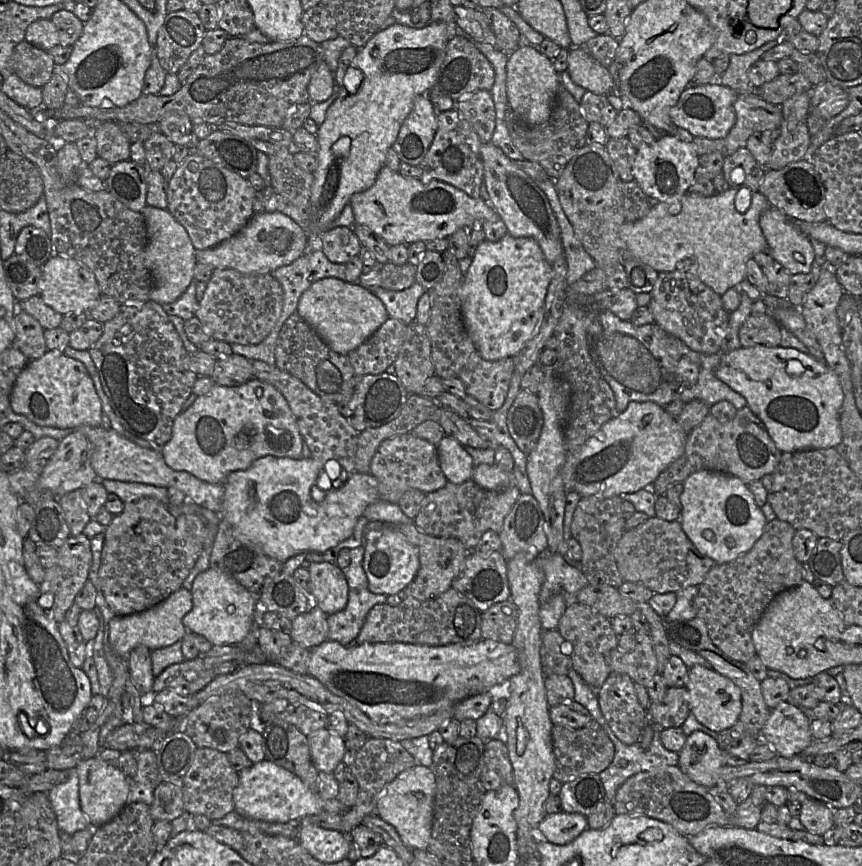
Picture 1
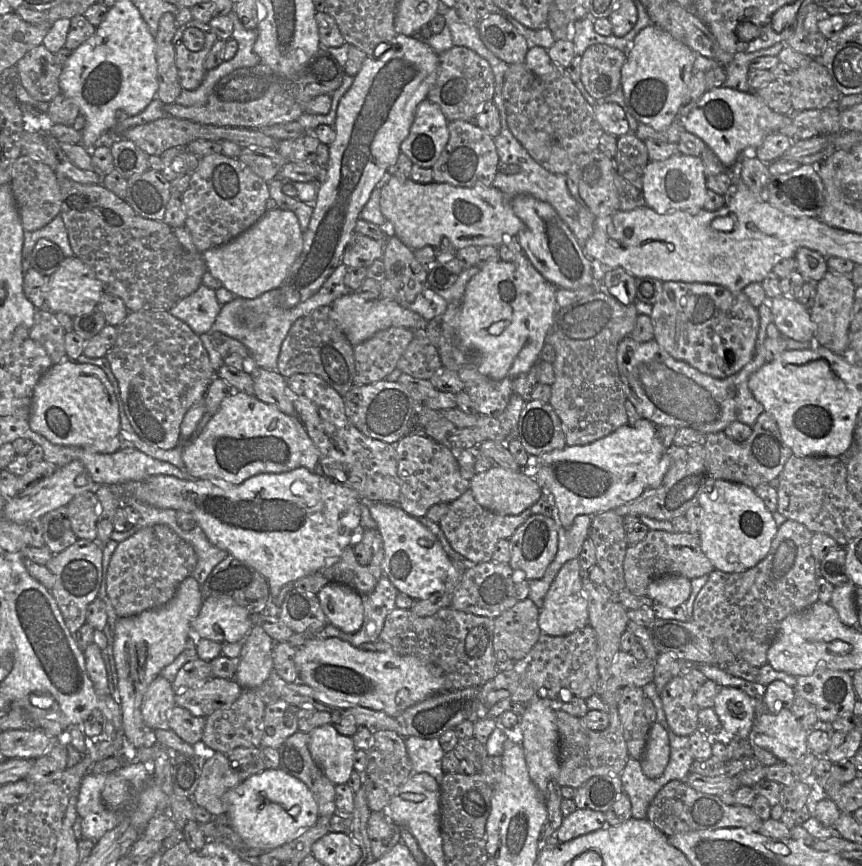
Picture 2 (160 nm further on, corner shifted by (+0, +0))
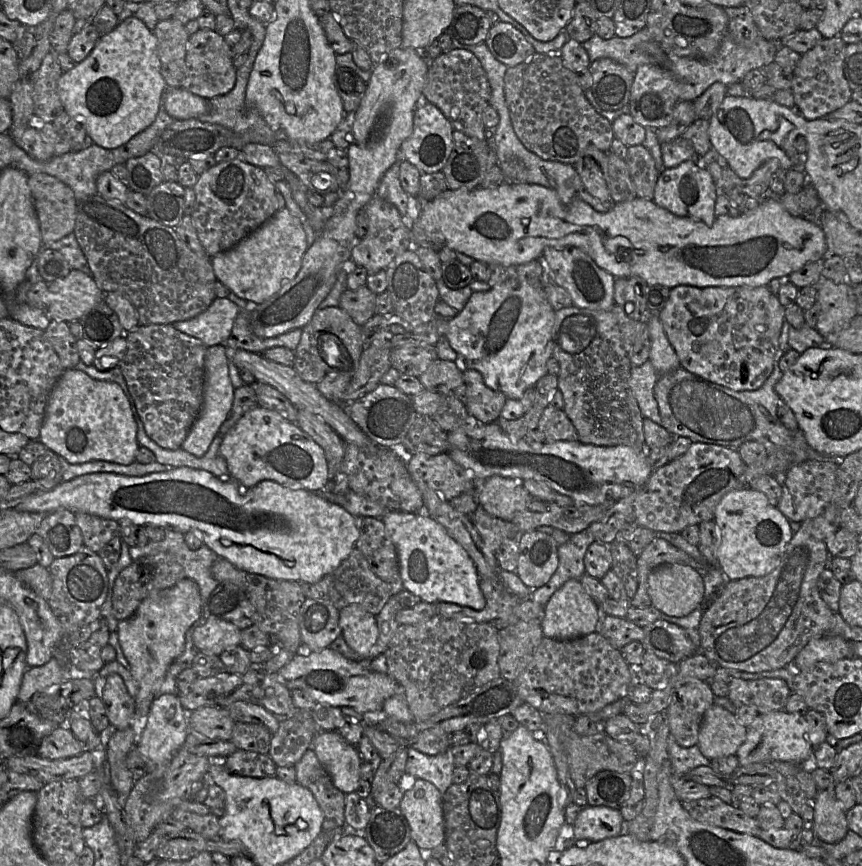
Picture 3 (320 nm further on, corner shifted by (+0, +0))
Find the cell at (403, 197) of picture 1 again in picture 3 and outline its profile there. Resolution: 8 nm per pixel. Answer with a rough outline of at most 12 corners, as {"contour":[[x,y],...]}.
{"contour":[[446,190],[420,226],[485,264],[576,247],[615,278],[761,287],[828,255],[775,199],[711,226],[636,197]]}

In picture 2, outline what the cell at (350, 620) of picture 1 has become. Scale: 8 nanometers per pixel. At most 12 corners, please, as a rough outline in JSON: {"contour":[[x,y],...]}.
{"contour":[[382,576],[361,595],[364,620],[348,634],[328,623],[316,636],[339,635],[357,648],[374,643],[398,593]]}

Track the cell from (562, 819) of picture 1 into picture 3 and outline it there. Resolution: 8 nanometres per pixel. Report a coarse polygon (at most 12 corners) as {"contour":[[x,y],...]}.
{"contour":[[586,806],[572,825],[576,841],[617,837],[619,809]]}

